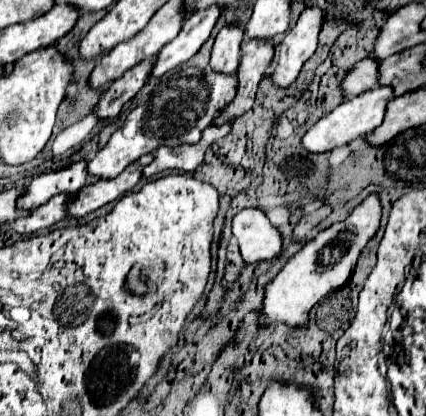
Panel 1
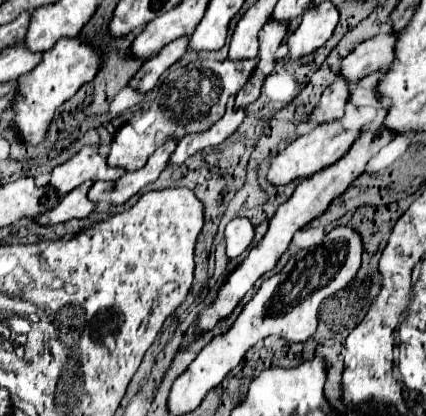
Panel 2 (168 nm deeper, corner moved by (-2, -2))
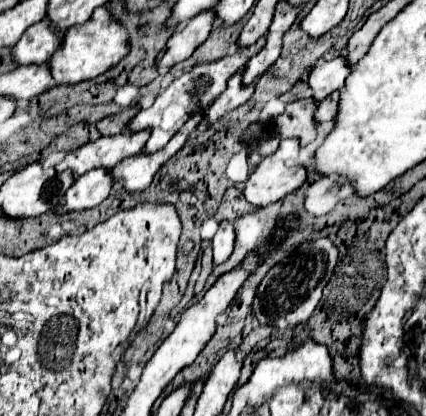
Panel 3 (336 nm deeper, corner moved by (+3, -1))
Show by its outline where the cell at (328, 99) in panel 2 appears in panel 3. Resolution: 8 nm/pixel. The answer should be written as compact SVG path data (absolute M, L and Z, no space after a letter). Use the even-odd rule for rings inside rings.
M312 96L294 100L286 104L284 114L280 114L276 120L270 120L264 126L252 124L250 130L244 134L244 140L254 152L262 156L276 152L280 142L288 138L300 138L302 146L306 146L314 142L318 134L318 122L314 118L316 108L318 104Z

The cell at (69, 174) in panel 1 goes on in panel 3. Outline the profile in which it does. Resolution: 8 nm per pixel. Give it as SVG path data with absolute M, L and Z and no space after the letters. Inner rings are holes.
M142 130L136 134L116 134L108 138L98 138L96 142L88 142L74 152L66 154L66 158L56 166L56 172L72 170L74 176L82 176L88 170L94 168L114 168L124 158L130 158L138 152L142 152L146 140L150 136L150 130Z

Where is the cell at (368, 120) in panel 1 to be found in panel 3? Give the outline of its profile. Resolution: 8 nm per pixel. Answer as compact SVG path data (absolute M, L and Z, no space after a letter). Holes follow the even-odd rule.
M298 138L284 140L274 154L266 156L244 184L244 198L264 208L300 188L308 178L308 170L304 166L286 166L286 160L296 158L300 148Z

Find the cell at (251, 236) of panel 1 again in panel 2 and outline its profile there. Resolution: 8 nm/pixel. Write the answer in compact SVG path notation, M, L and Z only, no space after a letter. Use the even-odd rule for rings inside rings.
M237 217L225 227L225 245L227 245L227 257L235 259L241 255L253 239L253 225L247 217Z

